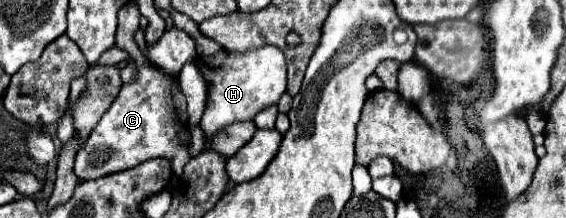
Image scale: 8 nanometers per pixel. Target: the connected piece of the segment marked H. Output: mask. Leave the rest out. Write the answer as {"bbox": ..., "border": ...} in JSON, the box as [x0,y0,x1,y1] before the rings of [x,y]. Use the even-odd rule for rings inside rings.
{"bbox":[197,46,287,146],"border":[[[263,46],[249,50],[245,54],[237,52],[217,52],[213,56],[199,56],[197,66],[201,68],[207,86],[209,86],[209,100],[207,100],[207,110],[201,120],[201,128],[207,136],[207,146],[211,144],[211,136],[219,130],[223,130],[231,122],[239,120],[249,120],[255,118],[257,112],[263,108],[277,104],[281,94],[287,88],[287,66],[285,66],[285,56],[279,48],[275,46]]]}

